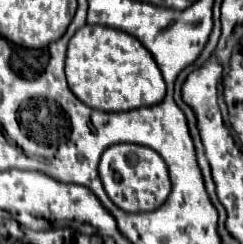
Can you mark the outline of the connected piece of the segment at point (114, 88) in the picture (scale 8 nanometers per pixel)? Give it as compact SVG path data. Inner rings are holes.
M85 24L75 32L75 36L69 40L69 50L67 50L67 62L65 62L65 74L69 88L73 94L87 106L95 110L105 110L105 112L127 112L135 110L141 106L155 106L165 98L165 80L155 64L151 52L131 34L123 30L113 30L107 26L89 26Z

